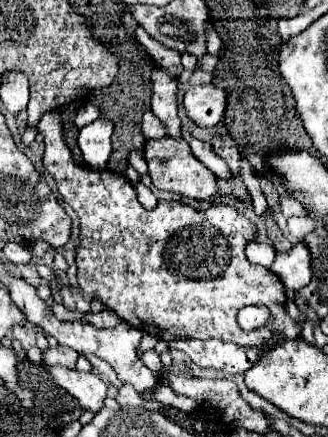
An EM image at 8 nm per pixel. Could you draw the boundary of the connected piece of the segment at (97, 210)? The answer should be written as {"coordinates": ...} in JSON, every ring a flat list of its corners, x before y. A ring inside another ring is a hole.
{"coordinates":[[57,111,41,119,39,131,45,135,43,167,55,179,63,201,73,207,81,221,75,265,77,281,85,297,101,301,107,309,115,311,119,319,163,341,221,339,241,347,265,347,277,343,275,333,281,335,281,341,301,339,301,327,285,311,287,297,283,281,269,269,251,265,245,257,247,243,257,235,253,221,235,207,223,203,213,203,207,211,197,211,183,201,159,201,153,211,147,211,137,201,137,193,123,173,81,169,71,161,71,151,63,141,61,117],[247,305,265,305,271,311,273,321,261,329,243,331,237,325,237,313]]}

